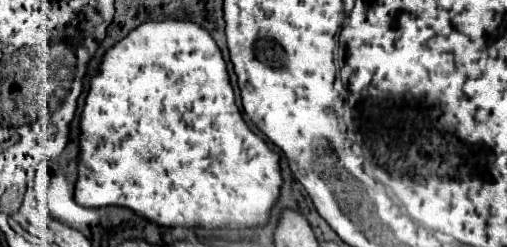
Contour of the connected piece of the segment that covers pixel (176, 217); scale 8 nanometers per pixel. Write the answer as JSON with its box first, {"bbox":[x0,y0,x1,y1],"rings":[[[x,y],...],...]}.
{"bbox":[76,20,282,228],"rings":[[[164,20],[164,22],[146,22],[142,26],[138,26],[136,30],[132,30],[124,40],[120,40],[114,48],[110,48],[106,54],[104,54],[104,60],[102,60],[102,68],[100,68],[100,74],[92,78],[90,82],[90,94],[86,98],[86,106],[82,110],[82,122],[80,122],[80,128],[82,128],[82,134],[80,134],[80,168],[78,168],[78,180],[76,180],[76,202],[80,206],[86,206],[86,208],[102,208],[102,206],[126,206],[130,210],[134,210],[136,214],[160,224],[160,226],[206,226],[206,228],[222,228],[222,226],[228,226],[228,228],[248,228],[248,226],[260,226],[266,222],[268,218],[268,212],[272,208],[272,204],[276,202],[278,194],[280,194],[280,184],[282,184],[282,176],[280,176],[280,166],[278,166],[278,154],[272,152],[268,148],[268,144],[258,136],[254,134],[248,124],[244,122],[238,106],[236,106],[236,98],[234,98],[234,90],[230,86],[230,80],[228,80],[228,72],[226,72],[226,62],[222,58],[222,52],[220,48],[216,46],[214,38],[198,24],[194,22],[178,22],[178,20]]]}

